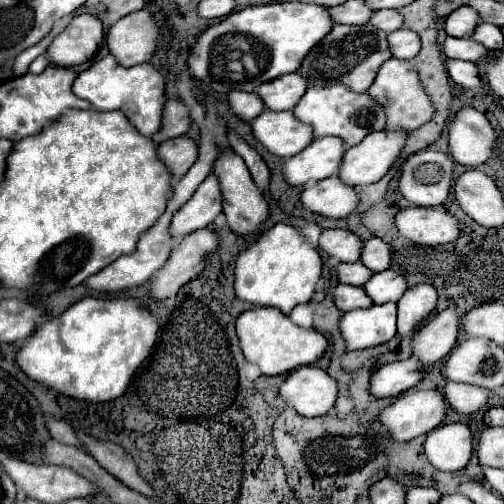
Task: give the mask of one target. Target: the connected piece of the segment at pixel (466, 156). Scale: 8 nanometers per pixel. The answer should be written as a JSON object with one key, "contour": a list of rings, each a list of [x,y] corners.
{"contour":[[[472,107],[460,109],[448,127],[450,155],[466,169],[486,163],[494,153],[496,141],[498,133],[486,115]]]}

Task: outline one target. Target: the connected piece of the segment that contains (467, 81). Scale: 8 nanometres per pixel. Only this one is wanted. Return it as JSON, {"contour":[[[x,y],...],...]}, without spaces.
{"contour":[[[448,59],[446,61],[446,69],[448,69],[448,75],[454,79],[454,83],[458,83],[460,87],[484,93],[484,83],[482,83],[480,71],[478,71],[478,67],[474,63]]]}

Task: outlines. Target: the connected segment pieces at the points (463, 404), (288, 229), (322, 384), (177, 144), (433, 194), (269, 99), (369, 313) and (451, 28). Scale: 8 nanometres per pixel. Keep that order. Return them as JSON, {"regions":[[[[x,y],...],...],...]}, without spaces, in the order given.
{"regions":[[[[450,381],[442,395],[446,397],[446,401],[460,413],[476,413],[480,411],[486,401],[490,391],[482,389],[482,387],[474,387],[474,385],[466,385],[466,383],[454,383]]],[[[278,223],[272,229],[264,231],[248,249],[238,255],[234,291],[242,301],[276,307],[288,315],[296,305],[312,299],[322,277],[322,267],[324,265],[320,251],[310,245],[296,227]]],[[[298,367],[280,385],[280,395],[304,417],[326,415],[338,397],[338,383],[324,369]]],[[[188,135],[166,139],[158,145],[158,157],[168,165],[172,175],[180,179],[198,159],[198,145]]],[[[418,151],[402,165],[400,191],[418,207],[438,207],[446,203],[454,187],[454,161],[440,151]]],[[[286,73],[274,81],[266,81],[258,87],[258,95],[262,97],[266,109],[286,111],[294,109],[300,97],[306,93],[306,79],[294,73]]],[[[396,303],[348,311],[340,321],[340,331],[348,351],[382,345],[396,335]]],[[[464,5],[456,11],[452,11],[446,21],[444,21],[444,29],[448,35],[452,37],[470,37],[474,33],[474,27],[480,23],[478,13],[472,11],[472,7]]]]}

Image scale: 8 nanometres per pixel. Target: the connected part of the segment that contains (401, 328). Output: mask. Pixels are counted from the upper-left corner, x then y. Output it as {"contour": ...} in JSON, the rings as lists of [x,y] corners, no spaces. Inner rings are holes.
{"contour":[[[432,285],[410,287],[398,301],[398,335],[412,335],[416,327],[436,309],[438,295]]]}

